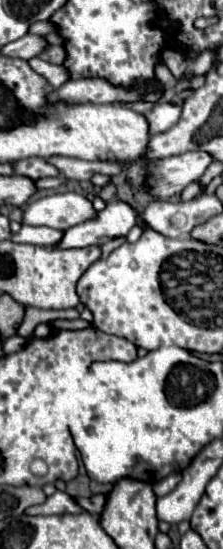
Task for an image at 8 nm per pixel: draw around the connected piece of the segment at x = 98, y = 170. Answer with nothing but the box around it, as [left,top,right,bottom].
[47,156,123,180]

